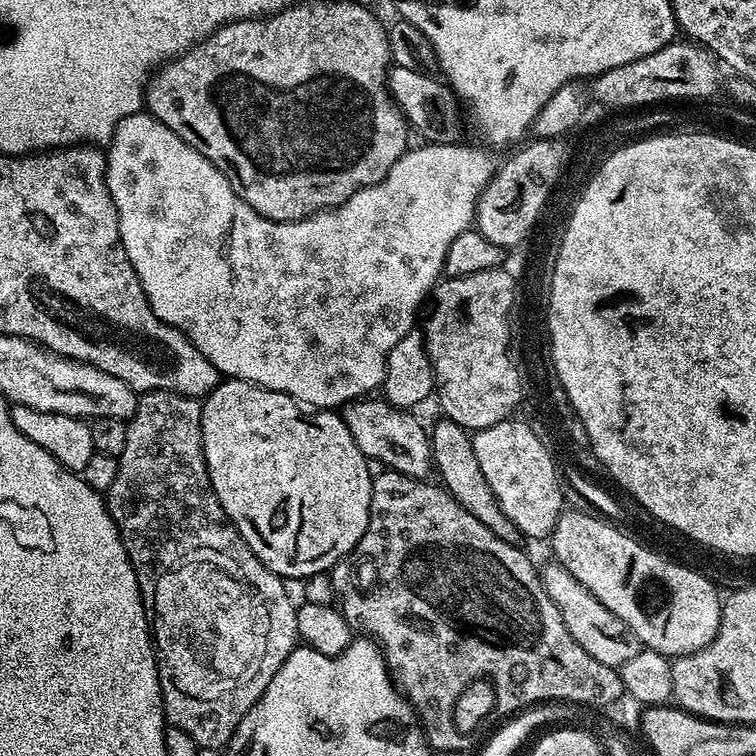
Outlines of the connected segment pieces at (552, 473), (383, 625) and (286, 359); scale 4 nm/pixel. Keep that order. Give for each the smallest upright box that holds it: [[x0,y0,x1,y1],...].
[[472,418,565,541],[331,470,625,722],[104,110,497,410]]

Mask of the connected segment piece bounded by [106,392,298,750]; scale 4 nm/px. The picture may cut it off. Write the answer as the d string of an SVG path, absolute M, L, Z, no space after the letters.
M146 392L143 393L136 401L136 409L132 415L131 421L128 424L126 430L126 450L122 450L122 454L118 457L118 478L114 478L114 486L110 486L110 490L106 494L106 503L108 505L108 512L114 518L114 522L118 526L120 531L120 537L124 543L124 549L126 554L130 558L132 563L132 569L136 572L136 581L140 587L140 597L144 600L144 607L158 608L158 628L150 628L152 639L154 641L154 647L156 650L156 659L158 661L156 669L160 675L160 693L164 699L164 715L167 723L173 728L178 730L186 730L186 734L190 734L190 738L194 738L194 742L197 746L202 748L214 748L217 750L223 749L228 743L228 739L234 734L234 730L238 726L238 722L242 722L242 718L249 712L252 707L258 702L258 698L262 698L264 688L274 678L274 674L282 666L282 662L286 662L286 658L292 652L293 648L298 644L298 622L296 621L297 605L292 604L292 600L288 597L288 592L284 589L285 581L281 577L277 576L275 572L271 572L269 568L263 562L259 560L254 554L254 550L250 550L248 543L240 537L240 531L233 526L231 520L224 512L224 507L218 502L218 498L214 494L212 489L212 483L210 482L210 474L208 473L208 467L204 461L204 447L202 446L202 430L200 429L200 406L201 401L195 396L183 396L177 392Z

